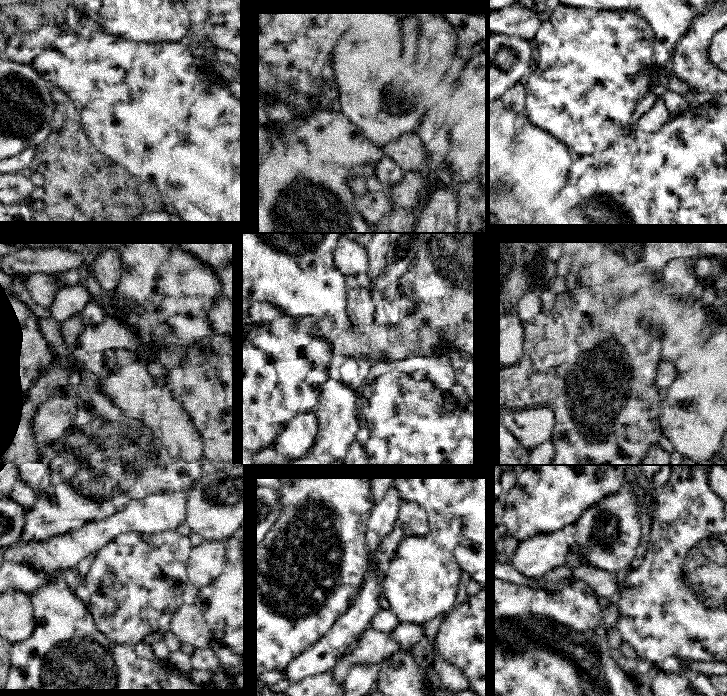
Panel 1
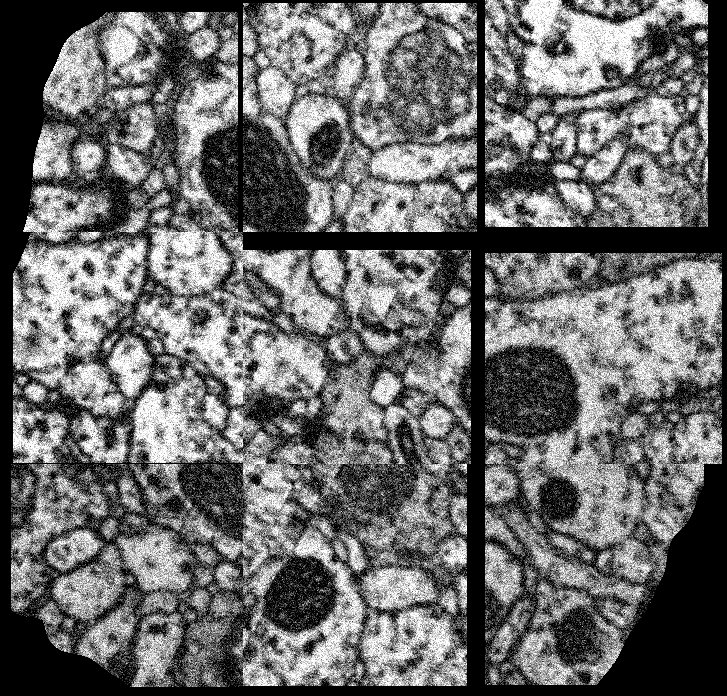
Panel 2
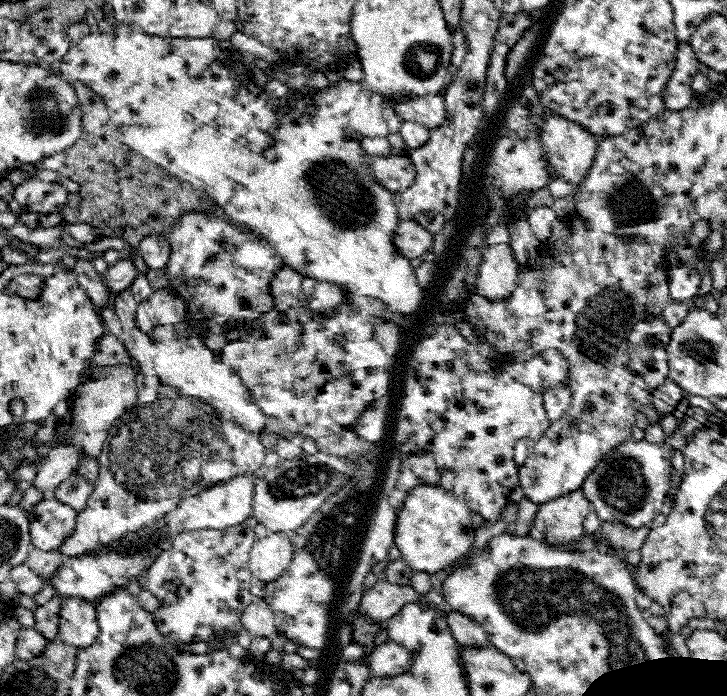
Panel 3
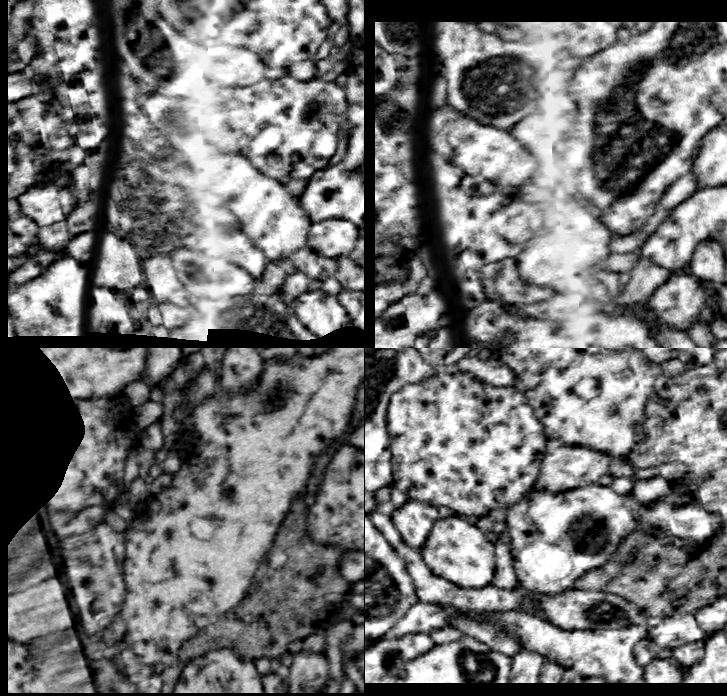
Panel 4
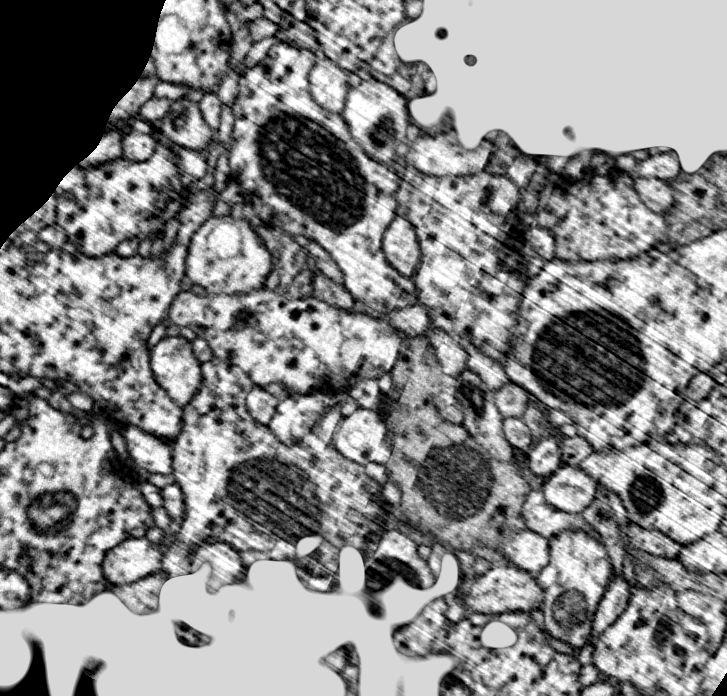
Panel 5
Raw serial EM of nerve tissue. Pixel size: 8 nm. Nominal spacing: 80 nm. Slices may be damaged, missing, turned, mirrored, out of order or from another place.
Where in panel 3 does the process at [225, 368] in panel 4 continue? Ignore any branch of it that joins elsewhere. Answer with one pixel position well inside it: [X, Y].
[396, 173]

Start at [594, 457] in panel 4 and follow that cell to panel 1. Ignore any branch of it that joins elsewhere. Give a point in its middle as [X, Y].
[547, 162]

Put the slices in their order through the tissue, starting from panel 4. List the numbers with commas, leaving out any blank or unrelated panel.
4, 3, 1, 2, 5

